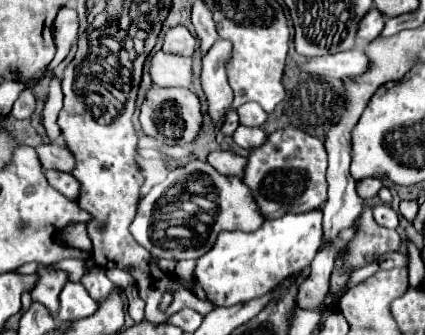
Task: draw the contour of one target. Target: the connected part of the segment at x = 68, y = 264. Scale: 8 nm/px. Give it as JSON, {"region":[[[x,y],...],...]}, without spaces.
{"region":[[[70,257],[70,259],[62,259],[62,261],[58,261],[58,263],[52,263],[50,267],[52,267],[52,269],[58,269],[58,271],[66,271],[68,281],[78,283],[78,281],[82,279],[82,273],[86,273],[86,269],[92,269],[92,267],[96,267],[96,265],[94,265],[94,259],[92,259],[92,257],[86,259],[86,261],[82,261],[82,259],[78,259],[78,257]]]}

